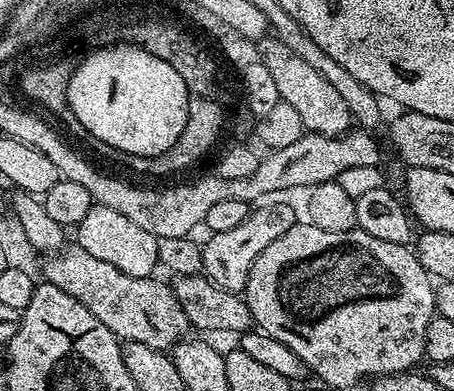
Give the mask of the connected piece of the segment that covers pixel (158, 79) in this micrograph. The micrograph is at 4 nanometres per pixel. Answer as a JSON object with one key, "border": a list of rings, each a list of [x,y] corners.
{"border":[[[116,51],[99,53],[97,59],[89,59],[86,67],[73,78],[73,93],[79,105],[79,114],[83,120],[83,128],[90,136],[101,143],[121,151],[127,155],[161,155],[179,141],[179,133],[183,133],[183,125],[187,125],[187,109],[191,98],[188,83],[159,57],[152,53],[145,56],[145,51]]]}

